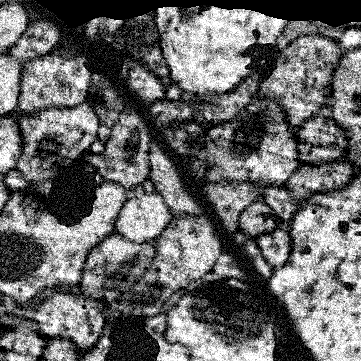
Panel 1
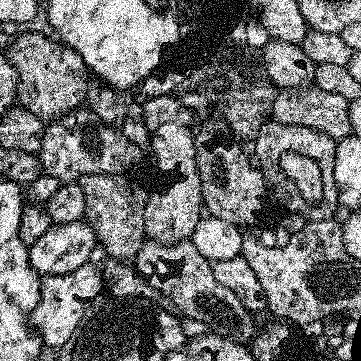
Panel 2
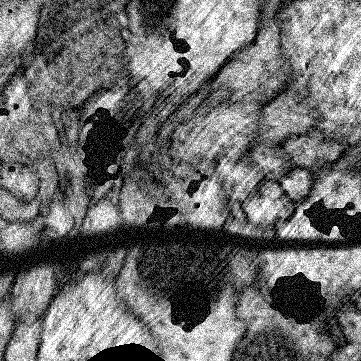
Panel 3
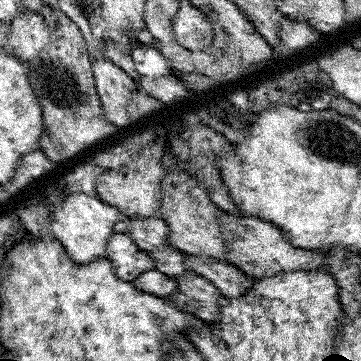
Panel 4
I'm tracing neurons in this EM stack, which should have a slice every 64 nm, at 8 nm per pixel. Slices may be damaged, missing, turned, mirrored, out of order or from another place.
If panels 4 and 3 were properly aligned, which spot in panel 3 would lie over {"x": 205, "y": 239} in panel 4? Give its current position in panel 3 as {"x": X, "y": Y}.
{"x": 226, "y": 124}

